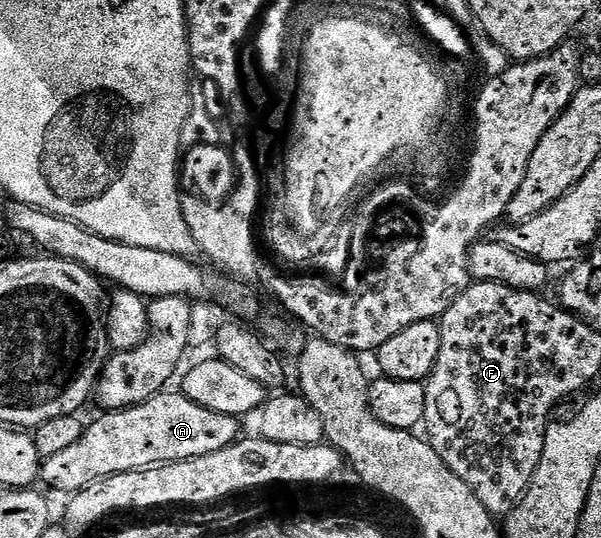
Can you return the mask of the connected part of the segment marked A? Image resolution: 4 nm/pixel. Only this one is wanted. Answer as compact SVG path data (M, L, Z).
M159 393L143 404L126 410L98 413L98 418L86 425L78 443L71 444L71 448L65 449L64 452L55 452L55 456L42 461L40 481L46 482L53 490L62 490L65 496L72 496L77 491L95 484L95 480L103 480L119 472L147 470L150 466L165 466L168 462L211 456L211 452L220 452L242 437L243 431L240 426L242 423L235 416L227 416L227 412L211 412L211 408L195 404L195 400L191 400L183 393L169 393Z

